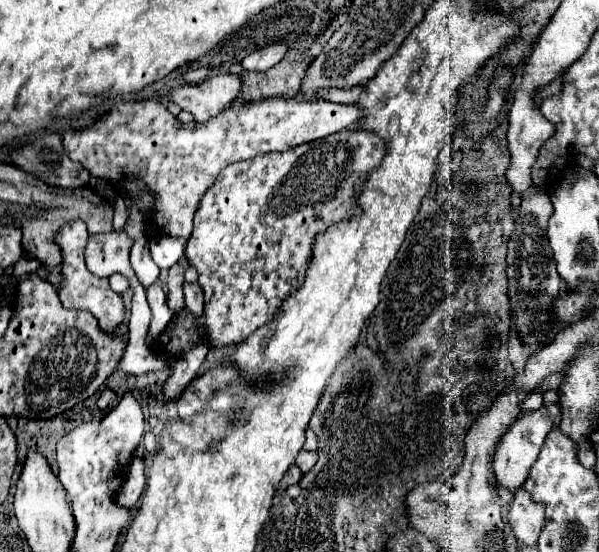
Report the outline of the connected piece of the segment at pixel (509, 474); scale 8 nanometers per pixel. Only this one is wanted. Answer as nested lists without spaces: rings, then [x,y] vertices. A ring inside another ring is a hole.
[[[555,404],[543,406],[543,408],[535,410],[535,412],[527,412],[527,414],[519,416],[519,418],[511,424],[511,428],[503,434],[503,438],[501,438],[499,446],[497,446],[497,454],[495,454],[495,458],[493,458],[495,486],[507,488],[507,490],[511,490],[511,492],[519,490],[519,488],[525,484],[525,480],[529,478],[529,470],[531,470],[533,462],[535,462],[537,456],[539,456],[539,450],[541,450],[541,446],[543,446],[543,442],[545,442],[547,432],[549,432],[551,428],[559,426],[559,422],[561,422],[561,414],[559,414],[559,408],[557,408]]]

